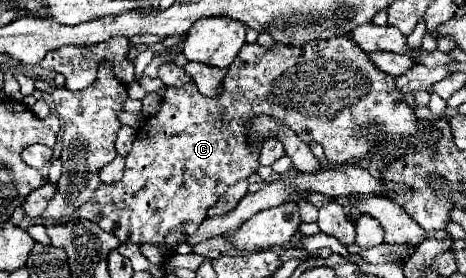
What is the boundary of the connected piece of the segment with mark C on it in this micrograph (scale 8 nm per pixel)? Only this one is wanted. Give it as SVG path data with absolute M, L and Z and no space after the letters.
M350 34L328 40L312 40L302 46L276 42L270 48L264 48L260 44L244 44L234 58L234 64L230 64L218 96L202 96L194 82L180 88L170 86L166 90L160 110L146 118L136 132L132 150L126 156L122 180L116 184L102 184L98 192L80 206L78 214L84 220L96 222L102 230L114 232L122 244L148 242L174 252L186 236L192 236L198 230L208 208L218 202L226 188L246 180L258 170L262 144L270 136L254 130L254 118L270 116L294 130L302 142L318 142L324 148L326 158L334 164L358 164L376 146L400 144L406 138L420 134L416 110L406 104L404 96L406 94L402 94L396 86L396 78L378 72L368 54L354 44Z

